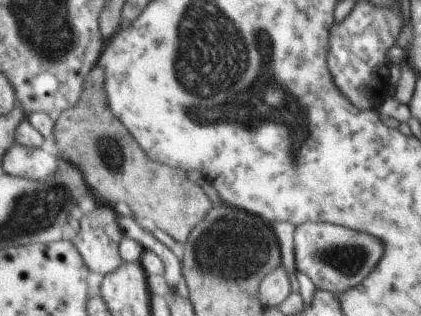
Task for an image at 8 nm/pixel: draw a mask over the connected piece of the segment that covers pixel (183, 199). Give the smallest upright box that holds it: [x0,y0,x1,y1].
[55,65,216,242]

